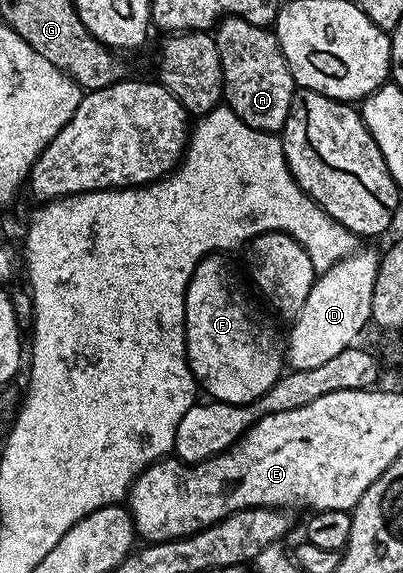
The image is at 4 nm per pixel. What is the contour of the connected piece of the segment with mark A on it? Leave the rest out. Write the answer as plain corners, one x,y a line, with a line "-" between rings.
225,16
219,21
213,32
217,42
217,54
221,54
221,70
223,71
223,100
226,107
233,109
237,118
245,122
250,128
259,132
282,133
285,118
289,114
289,102
297,90
295,79
279,49
279,41
275,38
274,31
253,26
245,22
240,16

